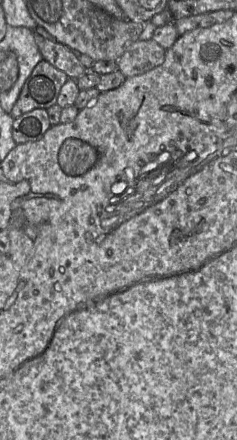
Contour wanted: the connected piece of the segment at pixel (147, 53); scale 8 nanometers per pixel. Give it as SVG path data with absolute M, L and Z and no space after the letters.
M152 39L137 40L117 60L118 69L126 78L146 73L163 63L165 53Z

